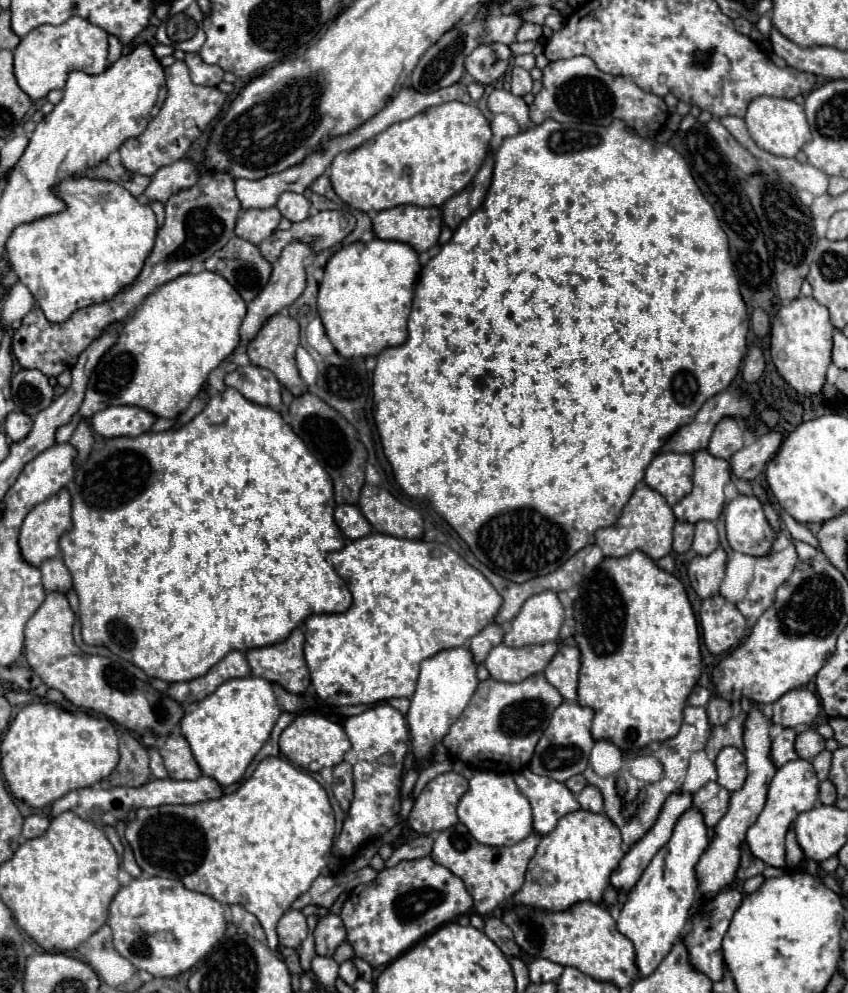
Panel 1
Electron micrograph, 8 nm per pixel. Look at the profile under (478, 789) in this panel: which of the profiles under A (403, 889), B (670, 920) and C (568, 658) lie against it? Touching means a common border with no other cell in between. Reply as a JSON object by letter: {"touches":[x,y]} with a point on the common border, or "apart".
{"A":"apart","B":"apart","C":"apart"}

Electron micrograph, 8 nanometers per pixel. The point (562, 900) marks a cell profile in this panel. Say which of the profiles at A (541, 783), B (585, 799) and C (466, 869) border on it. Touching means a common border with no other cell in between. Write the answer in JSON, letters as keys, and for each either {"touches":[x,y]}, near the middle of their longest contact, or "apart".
{"A":{"touches":[559,819]},"B":{"touches":[590,811]},"C":{"touches":[526,871]}}

